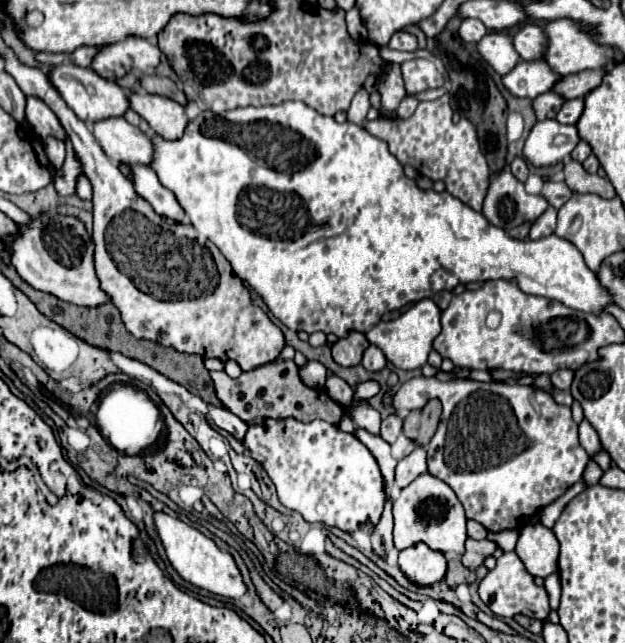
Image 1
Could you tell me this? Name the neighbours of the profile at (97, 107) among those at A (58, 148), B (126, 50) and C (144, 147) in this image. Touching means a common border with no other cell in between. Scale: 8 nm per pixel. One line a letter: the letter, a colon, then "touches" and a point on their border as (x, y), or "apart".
A: apart
B: touches (101, 75)
C: touches (107, 119)

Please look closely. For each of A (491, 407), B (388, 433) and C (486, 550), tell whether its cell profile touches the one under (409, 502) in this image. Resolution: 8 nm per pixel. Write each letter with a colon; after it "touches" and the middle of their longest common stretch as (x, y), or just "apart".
A: touches (452, 491)
B: apart
C: touches (464, 547)

